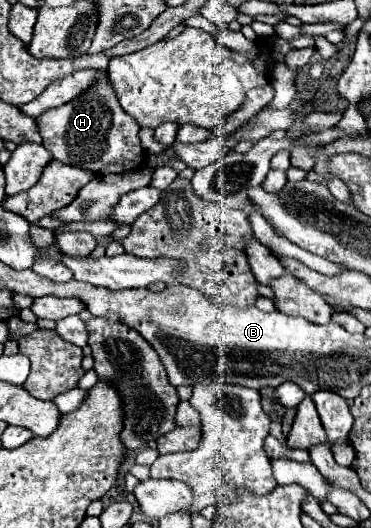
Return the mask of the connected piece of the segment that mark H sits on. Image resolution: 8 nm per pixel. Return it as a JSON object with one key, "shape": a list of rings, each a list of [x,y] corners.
{"shape":[[[109,80],[93,84],[73,102],[67,102],[55,110],[47,110],[47,114],[41,114],[37,118],[37,124],[43,136],[43,146],[47,146],[53,158],[63,164],[77,166],[97,176],[103,176],[113,172],[121,174],[127,170],[135,170],[143,162],[139,126],[131,116],[123,114]]]}

